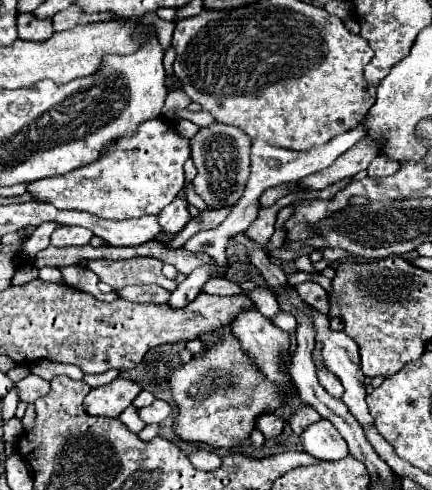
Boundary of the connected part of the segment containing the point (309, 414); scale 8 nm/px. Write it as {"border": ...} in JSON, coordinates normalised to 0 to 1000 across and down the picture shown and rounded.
{"border":[[[704,827],[704,831],[694,831],[694,835],[671,851],[667,867],[676,871],[676,880],[681,880],[685,888],[699,888],[699,880],[704,880],[708,871],[718,871],[718,863],[731,863],[736,855],[741,855],[741,847],[736,847],[722,831]]]}

